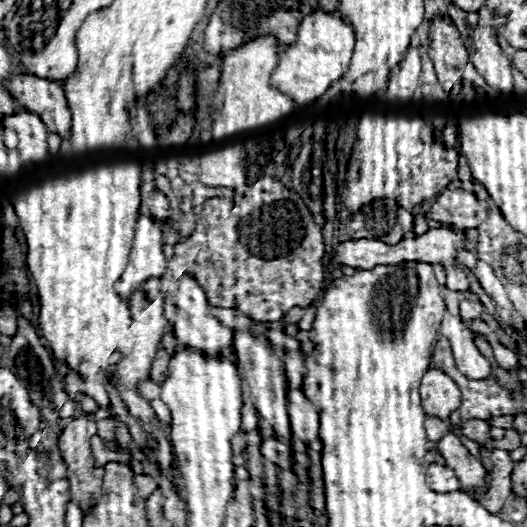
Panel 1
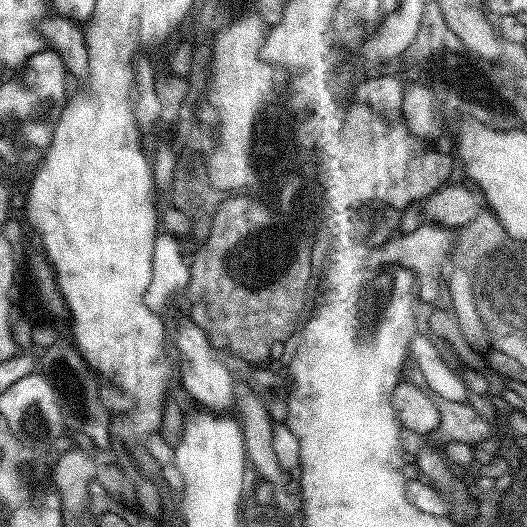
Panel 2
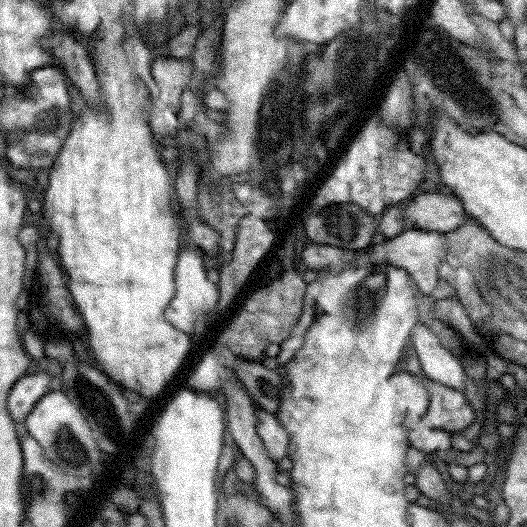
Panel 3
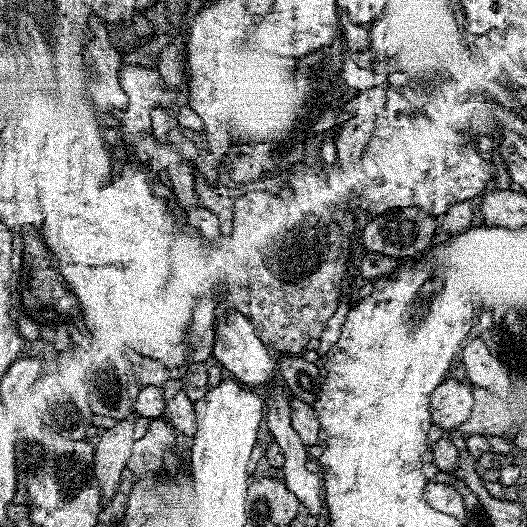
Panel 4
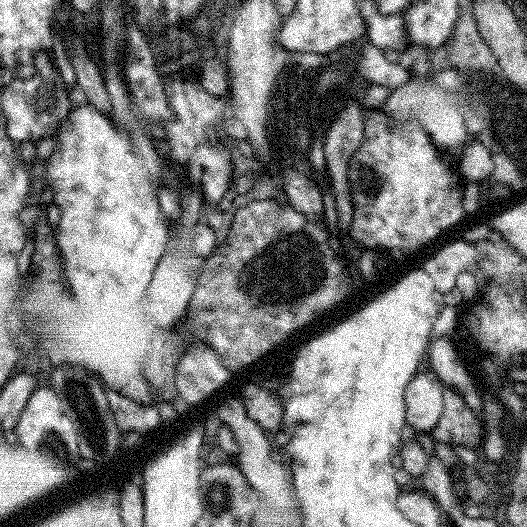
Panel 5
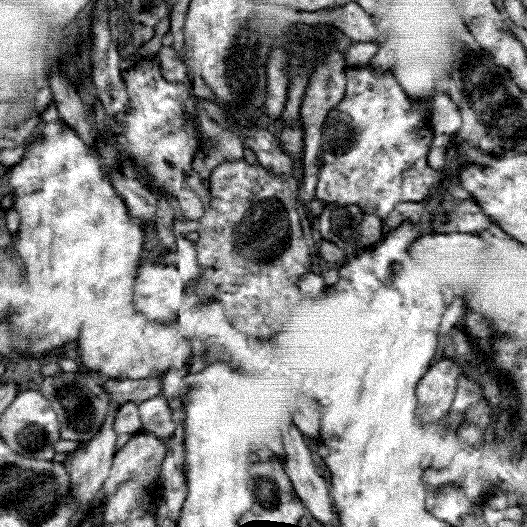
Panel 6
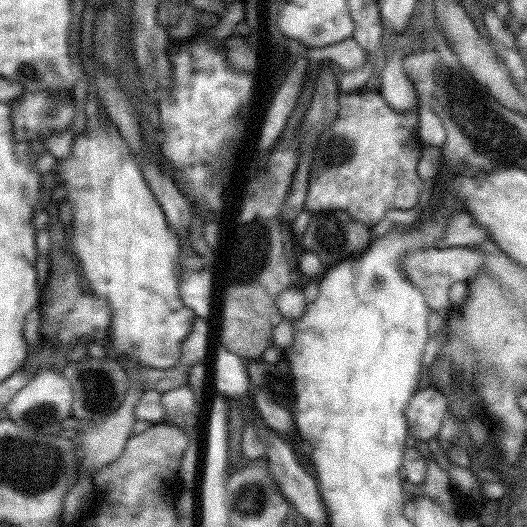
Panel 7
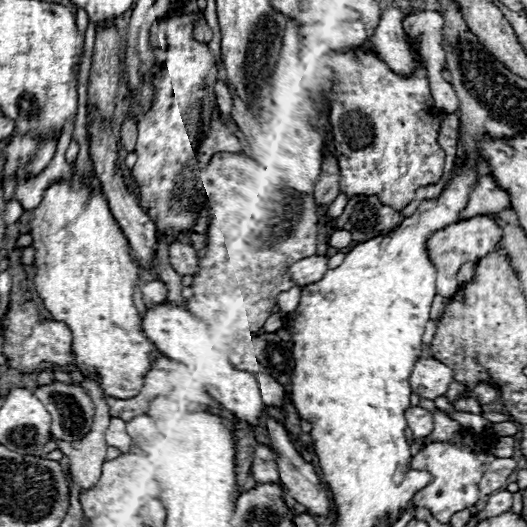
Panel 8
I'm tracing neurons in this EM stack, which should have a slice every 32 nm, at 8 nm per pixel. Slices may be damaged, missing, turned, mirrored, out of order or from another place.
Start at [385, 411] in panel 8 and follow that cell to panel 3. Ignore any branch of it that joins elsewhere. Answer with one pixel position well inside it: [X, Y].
[361, 370]

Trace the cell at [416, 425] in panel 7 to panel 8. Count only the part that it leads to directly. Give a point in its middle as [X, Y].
[431, 380]

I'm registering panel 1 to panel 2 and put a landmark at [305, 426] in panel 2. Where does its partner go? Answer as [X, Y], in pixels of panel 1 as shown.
[327, 399]

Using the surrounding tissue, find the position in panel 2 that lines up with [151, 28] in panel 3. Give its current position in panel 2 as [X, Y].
[154, 42]

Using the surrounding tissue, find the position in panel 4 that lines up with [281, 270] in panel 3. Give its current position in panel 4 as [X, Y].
[318, 260]

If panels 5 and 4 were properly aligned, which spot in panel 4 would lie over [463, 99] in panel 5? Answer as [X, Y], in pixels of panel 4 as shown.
[417, 95]

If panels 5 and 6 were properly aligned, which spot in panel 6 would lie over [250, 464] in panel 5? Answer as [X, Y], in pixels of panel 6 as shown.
[295, 471]

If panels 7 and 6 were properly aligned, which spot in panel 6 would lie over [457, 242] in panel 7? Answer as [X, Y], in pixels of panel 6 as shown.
[466, 228]

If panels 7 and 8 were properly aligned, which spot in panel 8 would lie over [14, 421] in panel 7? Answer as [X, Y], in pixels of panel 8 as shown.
[2, 443]

